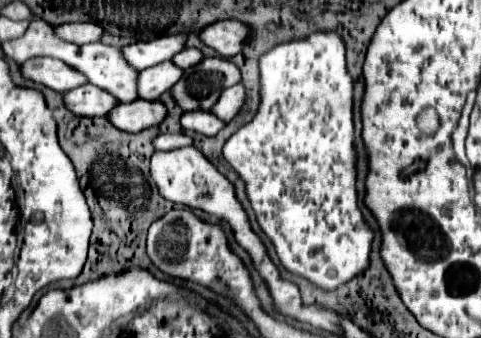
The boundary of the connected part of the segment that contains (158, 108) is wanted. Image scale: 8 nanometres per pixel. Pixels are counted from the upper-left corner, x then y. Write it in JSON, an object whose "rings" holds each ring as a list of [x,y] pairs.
{"rings":[[[133,100],[129,104],[117,104],[105,118],[123,132],[141,132],[145,128],[157,126],[165,114],[165,106],[157,100]]]}

